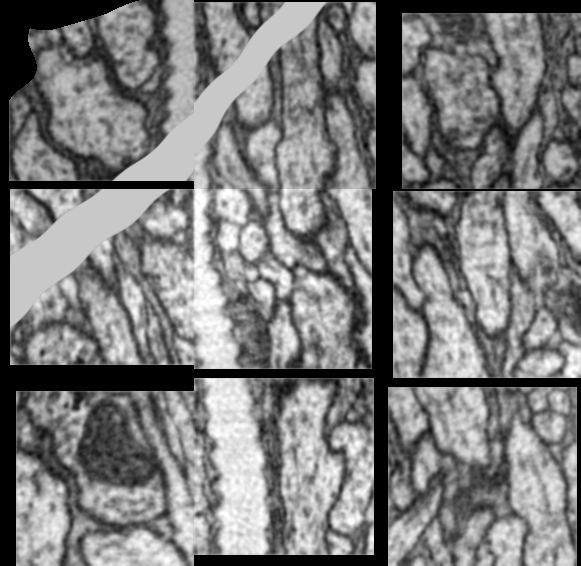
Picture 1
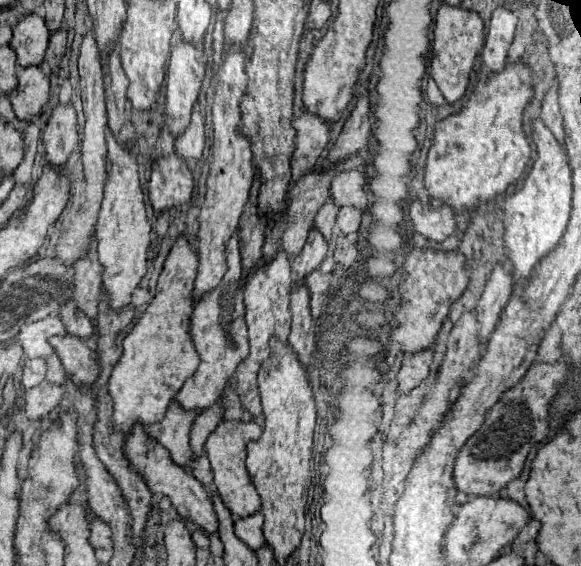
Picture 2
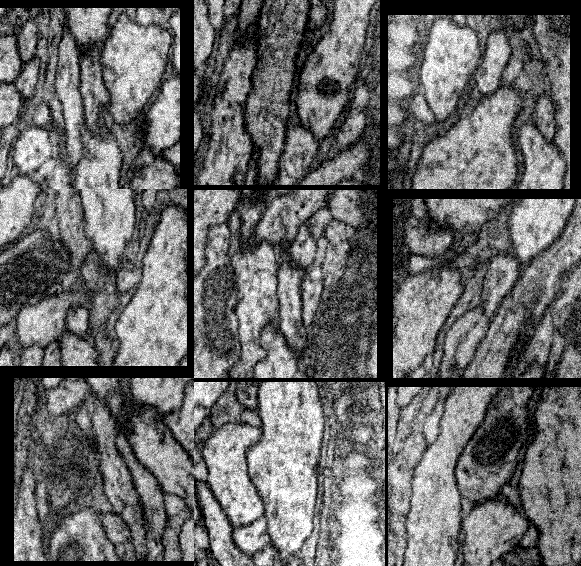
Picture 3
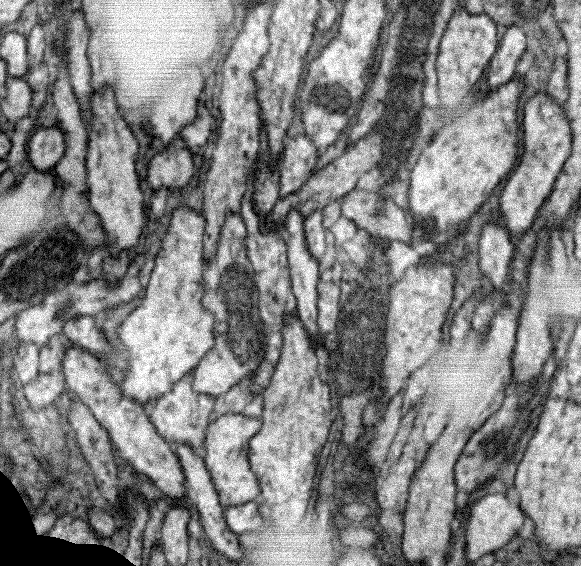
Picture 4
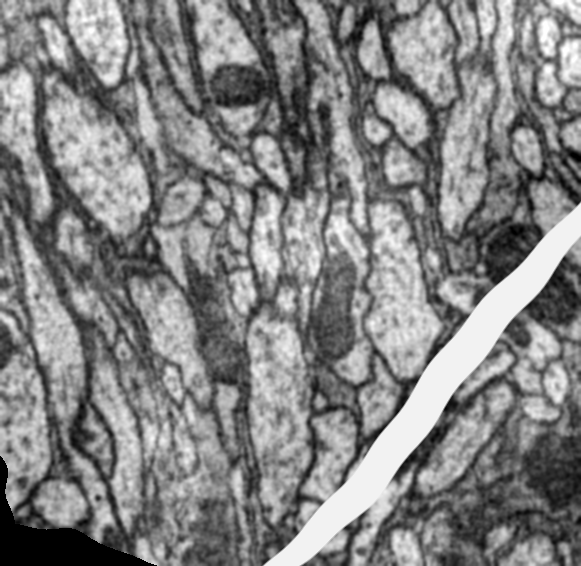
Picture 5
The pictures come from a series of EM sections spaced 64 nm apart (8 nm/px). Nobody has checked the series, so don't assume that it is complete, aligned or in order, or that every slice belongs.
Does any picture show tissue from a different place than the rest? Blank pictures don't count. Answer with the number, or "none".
none

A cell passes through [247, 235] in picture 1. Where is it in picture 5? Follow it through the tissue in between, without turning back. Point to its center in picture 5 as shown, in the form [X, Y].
[215, 187]

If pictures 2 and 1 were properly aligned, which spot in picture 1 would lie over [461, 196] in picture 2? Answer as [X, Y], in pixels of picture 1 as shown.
[115, 166]

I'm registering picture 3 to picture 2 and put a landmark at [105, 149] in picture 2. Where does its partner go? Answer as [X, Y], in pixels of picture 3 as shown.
[81, 155]

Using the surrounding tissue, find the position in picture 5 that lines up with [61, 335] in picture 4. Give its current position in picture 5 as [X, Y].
[522, 359]

